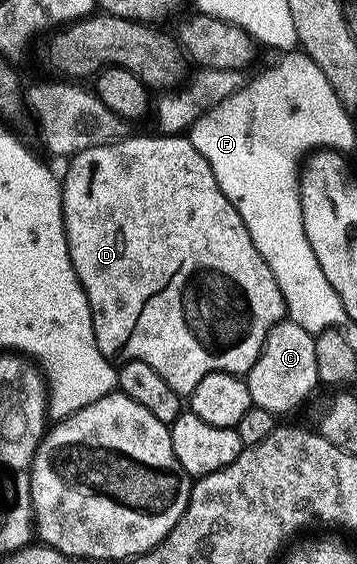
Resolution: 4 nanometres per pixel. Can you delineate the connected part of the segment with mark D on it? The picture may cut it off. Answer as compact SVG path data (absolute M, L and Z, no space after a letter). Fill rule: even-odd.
M130 135L123 141L117 141L113 145L95 147L91 151L83 151L77 157L68 162L69 170L63 173L61 198L63 199L63 211L65 212L65 234L69 244L71 263L81 280L81 286L89 297L91 311L93 312L93 326L95 327L95 339L99 343L99 351L108 361L121 363L126 361L138 361L147 363L167 379L167 384L182 397L192 398L195 387L207 379L212 373L235 373L248 375L251 367L259 363L259 355L267 343L267 335L278 323L286 320L285 296L279 291L279 283L267 267L263 255L259 255L259 247L251 239L239 211L223 195L219 183L215 179L215 171L195 151L192 140L185 135L156 135L157 137L136 137Z

